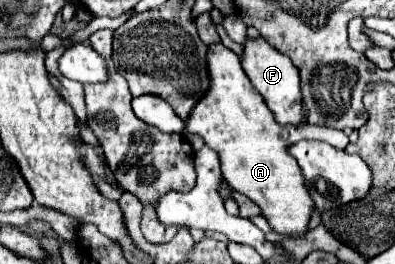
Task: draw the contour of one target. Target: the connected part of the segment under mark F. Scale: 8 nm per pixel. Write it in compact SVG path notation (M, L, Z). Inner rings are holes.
M262 37L248 39L244 45L242 69L246 71L252 87L256 89L256 93L262 95L264 103L274 113L274 117L280 125L300 125L304 121L300 75L298 75L298 69L292 65L292 61L286 55L278 53L272 45L266 45L266 41Z

